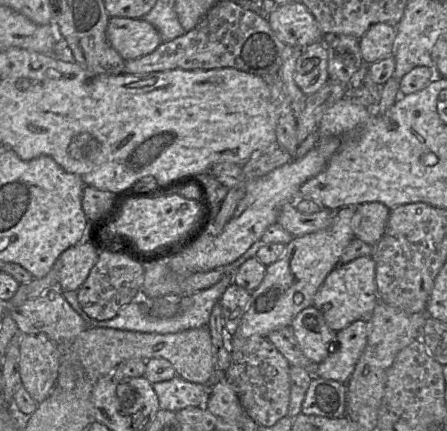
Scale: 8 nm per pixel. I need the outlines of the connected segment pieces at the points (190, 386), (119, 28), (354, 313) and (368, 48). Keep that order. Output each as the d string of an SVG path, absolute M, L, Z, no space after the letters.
M176 375L169 381L152 383L161 410L177 412L189 407L205 407L211 386L184 380Z
M110 17L106 35L125 61L150 54L163 43L155 27L142 18Z
M363 256L338 264L316 292L312 306L321 312L327 326L338 332L352 322L368 317L378 301L375 262L371 256Z
M387 23L372 25L360 38L359 45L364 64L371 65L393 55L396 26Z

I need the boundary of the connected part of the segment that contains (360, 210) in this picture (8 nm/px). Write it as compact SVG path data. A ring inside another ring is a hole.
M367 202L356 206L352 218L355 238L375 246L384 235L390 210L381 202Z

